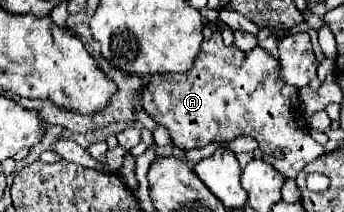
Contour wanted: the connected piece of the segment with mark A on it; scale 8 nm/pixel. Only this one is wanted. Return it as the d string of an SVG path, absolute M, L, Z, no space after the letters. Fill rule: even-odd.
M214 32L210 40L202 42L202 48L196 56L192 70L174 76L172 74L152 76L148 88L142 92L142 110L156 124L164 126L170 132L172 144L180 150L202 148L210 142L230 142L238 136L252 136L260 144L262 160L272 164L286 178L296 178L306 164L314 162L318 156L324 154L324 146L320 146L308 132L306 120L300 110L298 90L294 86L284 84L278 72L280 72L278 60L274 60L272 54L268 54L260 46L252 48L250 52L242 52L234 44L224 46L220 32ZM276 150L284 152L280 160L274 158Z

